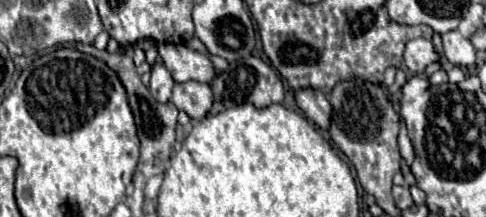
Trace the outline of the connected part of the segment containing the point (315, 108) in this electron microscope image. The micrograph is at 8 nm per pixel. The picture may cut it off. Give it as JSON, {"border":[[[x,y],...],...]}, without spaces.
{"border":[[[298,90],[296,92],[296,104],[302,108],[302,112],[322,130],[330,128],[332,120],[332,106],[320,90]]]}

